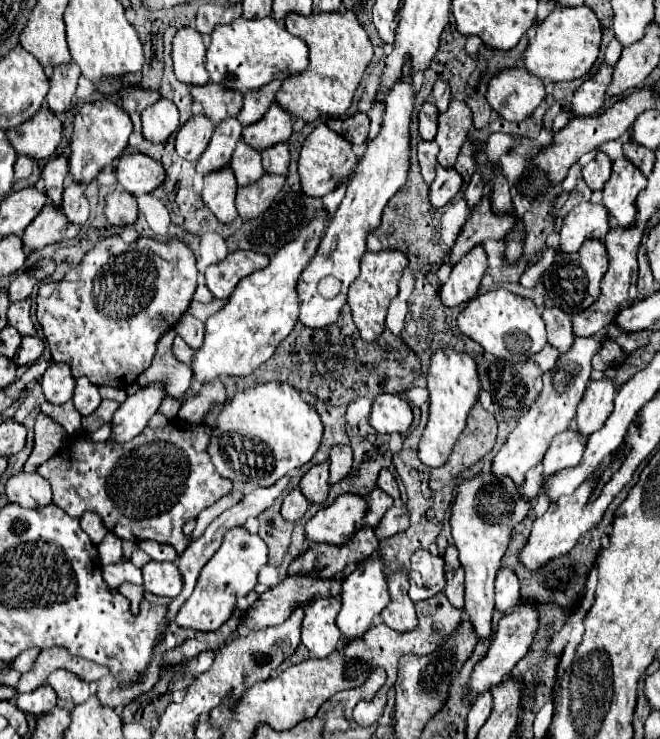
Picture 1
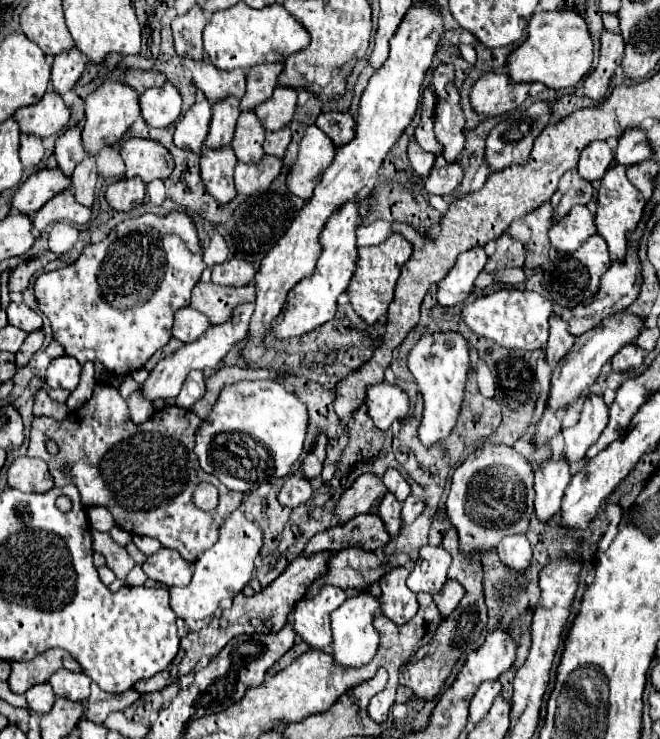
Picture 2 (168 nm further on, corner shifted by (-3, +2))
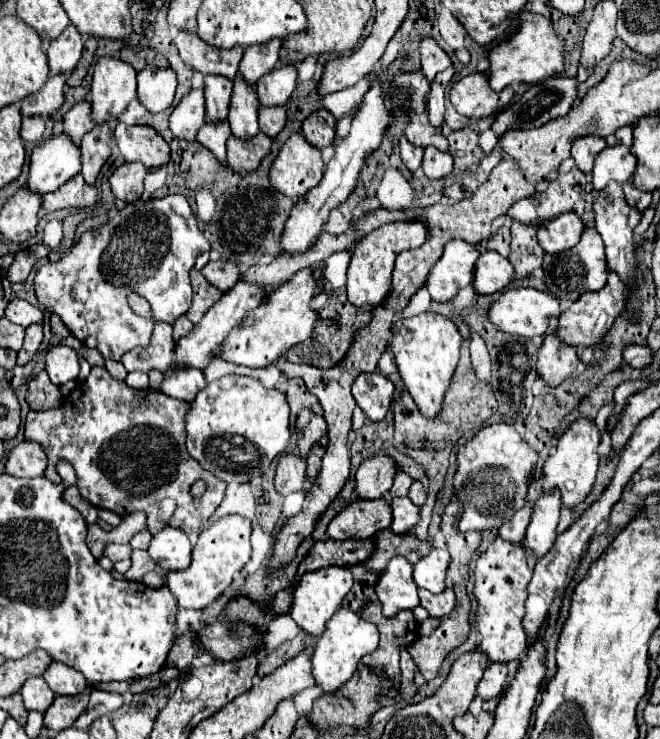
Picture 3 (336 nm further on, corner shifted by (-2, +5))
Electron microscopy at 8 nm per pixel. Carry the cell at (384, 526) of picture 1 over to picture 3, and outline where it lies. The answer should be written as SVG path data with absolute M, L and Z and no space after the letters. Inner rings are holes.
M413 482L411 490L409 490L409 498L413 500L415 506L423 506L425 504L425 488L421 486L421 482Z

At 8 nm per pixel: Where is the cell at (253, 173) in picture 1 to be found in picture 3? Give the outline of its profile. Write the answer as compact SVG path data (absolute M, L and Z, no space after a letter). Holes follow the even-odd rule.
M237 74L231 108L229 108L229 124L231 132L239 140L253 140L259 134L259 102L257 94L251 86L243 82L243 78Z

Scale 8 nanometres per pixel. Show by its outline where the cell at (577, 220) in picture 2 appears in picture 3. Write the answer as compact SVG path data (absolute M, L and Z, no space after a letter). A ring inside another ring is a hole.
M569 210L543 224L539 228L537 238L541 248L545 248L549 254L555 254L573 248L579 242L583 230L585 230L583 220L573 210Z

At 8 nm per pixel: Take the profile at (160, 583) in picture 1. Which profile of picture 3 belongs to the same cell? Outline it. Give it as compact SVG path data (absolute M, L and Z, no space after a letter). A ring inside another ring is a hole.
M165 528L149 544L151 560L165 572L187 570L191 564L191 542L183 530Z

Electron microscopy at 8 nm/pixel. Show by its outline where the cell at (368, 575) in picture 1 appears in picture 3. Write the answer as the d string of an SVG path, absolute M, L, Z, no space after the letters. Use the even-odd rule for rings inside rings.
M349 608L337 610L333 618L329 620L329 626L325 634L319 638L315 652L313 652L313 676L319 686L325 688L325 692L333 692L341 688L357 670L359 660L367 654L373 654L379 646L379 630L371 622L363 620L359 612L353 612Z

